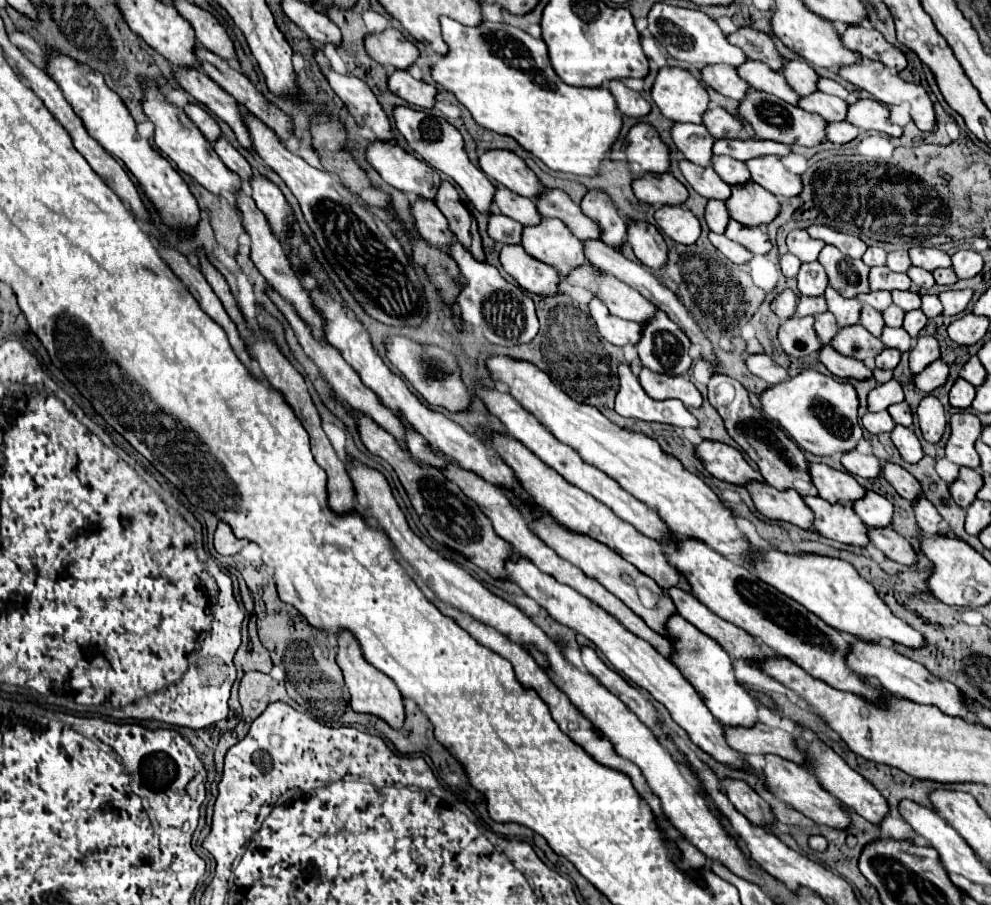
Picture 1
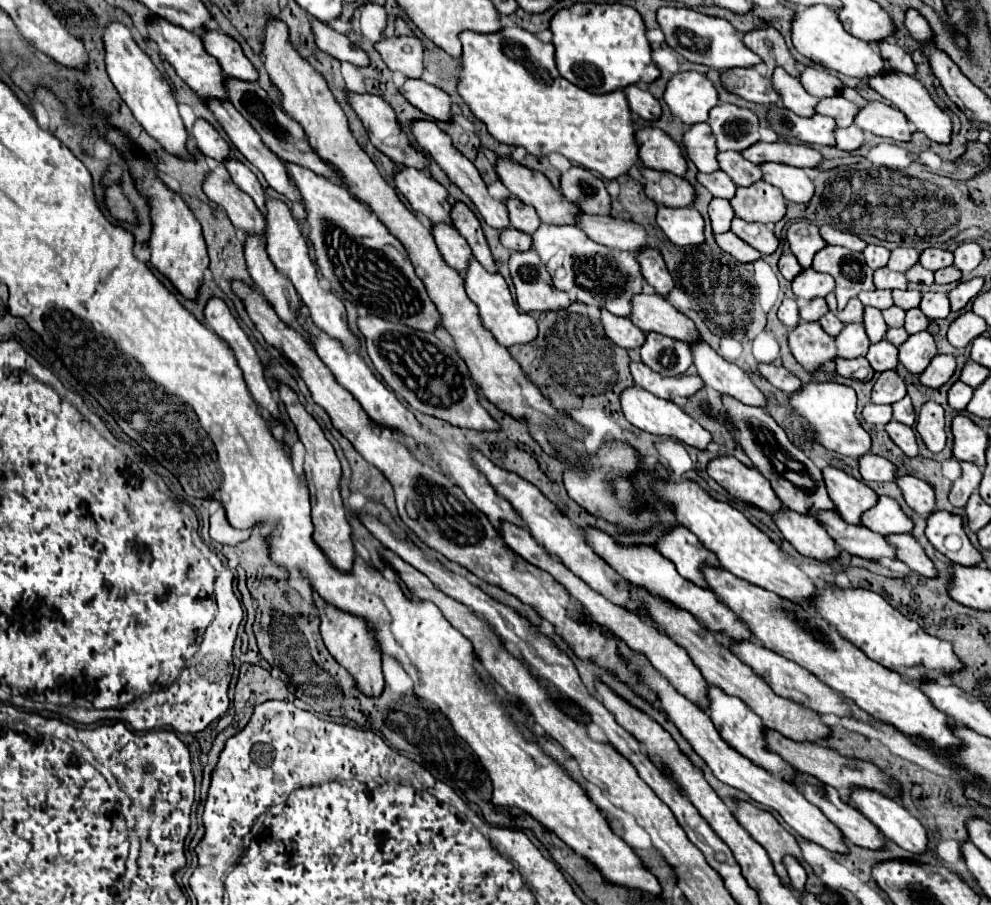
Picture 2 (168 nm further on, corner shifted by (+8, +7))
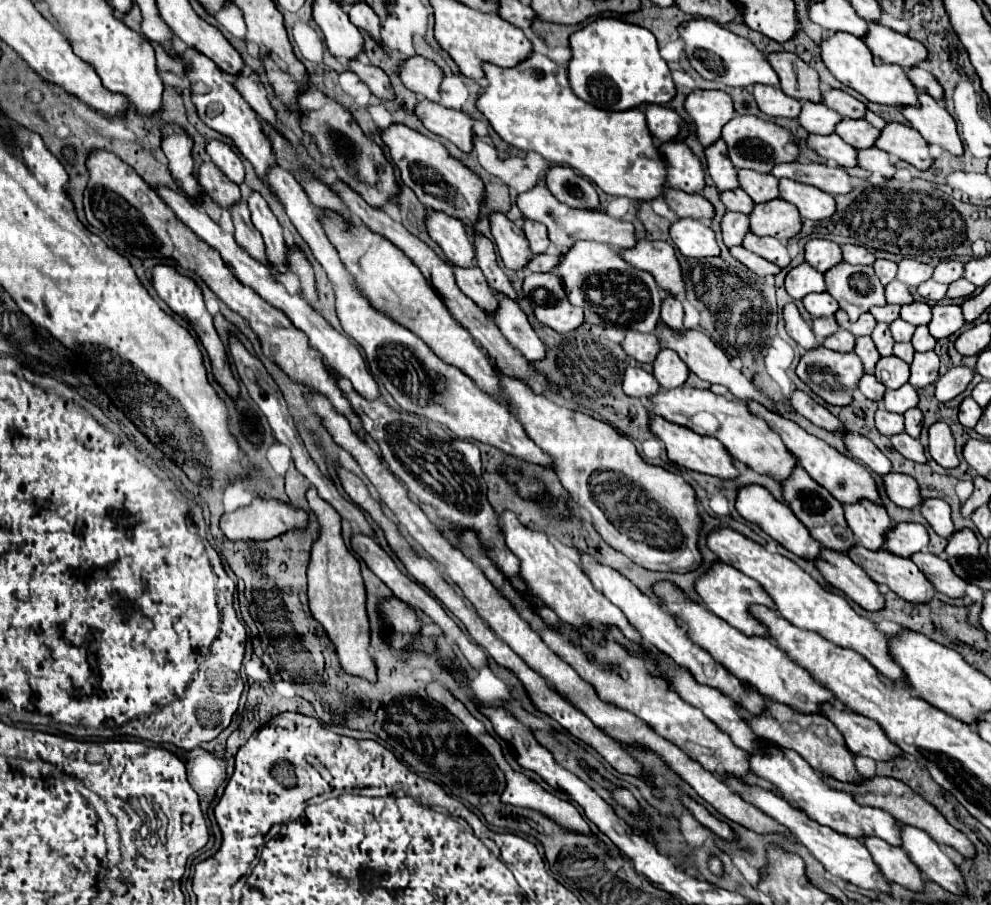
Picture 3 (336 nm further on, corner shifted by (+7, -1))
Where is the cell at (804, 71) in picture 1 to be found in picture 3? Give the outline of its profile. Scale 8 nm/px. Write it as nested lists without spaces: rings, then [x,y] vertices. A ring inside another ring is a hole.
[[[831,90],[831,92],[825,92],[823,94],[823,104],[827,104],[829,108],[833,108],[833,110],[837,110],[839,114],[843,114],[843,118],[865,118],[865,112],[867,112],[867,108],[865,108],[865,104],[863,102],[859,102],[857,98],[853,98],[853,96],[849,96],[847,92],[843,92],[843,90]]]

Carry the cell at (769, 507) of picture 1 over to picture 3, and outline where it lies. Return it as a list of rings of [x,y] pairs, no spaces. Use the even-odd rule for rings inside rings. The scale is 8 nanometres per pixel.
[[[823,548],[823,554],[819,554],[813,564],[831,586],[839,588],[867,612],[879,612],[885,608],[885,596],[879,592],[877,582],[873,582],[861,566],[851,562],[851,558],[845,558],[845,554],[833,554]]]

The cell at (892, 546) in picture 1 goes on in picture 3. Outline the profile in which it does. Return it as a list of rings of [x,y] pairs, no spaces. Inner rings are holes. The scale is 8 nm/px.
[[[921,552],[921,554],[913,554],[913,562],[917,564],[917,568],[929,578],[929,582],[933,582],[933,586],[947,594],[949,598],[963,598],[965,596],[965,588],[967,582],[961,580],[951,564],[931,552]]]

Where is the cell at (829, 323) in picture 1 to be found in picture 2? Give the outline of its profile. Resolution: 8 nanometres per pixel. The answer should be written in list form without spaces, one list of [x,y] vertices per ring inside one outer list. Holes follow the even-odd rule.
[[[828,312],[828,314],[824,314],[820,320],[820,326],[830,334],[830,336],[836,336],[836,334],[840,334],[840,330],[844,328],[844,324],[832,314],[832,312]]]

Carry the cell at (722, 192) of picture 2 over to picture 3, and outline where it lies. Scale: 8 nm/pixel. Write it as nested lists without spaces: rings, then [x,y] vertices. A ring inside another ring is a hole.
[[[741,188],[723,192],[723,194],[721,194],[721,200],[723,200],[723,204],[725,204],[729,210],[733,210],[733,212],[743,212],[743,214],[751,214],[751,212],[753,212],[753,206],[755,206],[755,202],[749,198],[749,194],[747,194],[745,190],[741,190]]]

